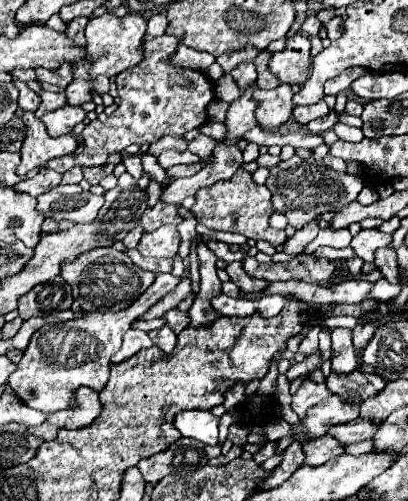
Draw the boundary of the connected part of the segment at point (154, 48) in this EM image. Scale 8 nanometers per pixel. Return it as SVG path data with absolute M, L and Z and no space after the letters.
M163 34L157 38L147 38L141 46L143 60L117 74L119 106L109 116L107 122L93 120L83 130L83 150L79 154L69 154L49 160L45 166L57 172L67 172L71 166L103 166L113 152L123 152L131 144L153 144L161 136L173 134L183 136L185 132L199 128L207 122L207 104L215 98L213 84L203 72L185 70L169 62L169 54L177 48L175 36Z

